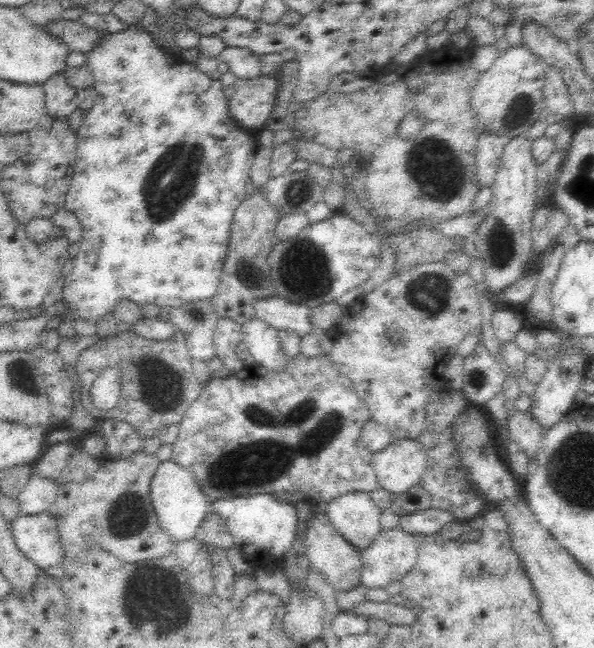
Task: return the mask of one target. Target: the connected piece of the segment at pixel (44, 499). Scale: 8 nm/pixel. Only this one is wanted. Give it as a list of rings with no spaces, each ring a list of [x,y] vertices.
[[[36,472],[30,474],[17,495],[20,515],[34,515],[48,511],[56,500],[59,485],[57,480],[40,477]]]

